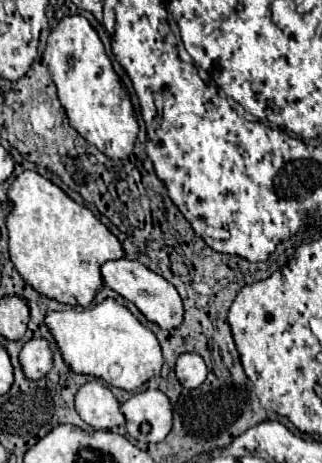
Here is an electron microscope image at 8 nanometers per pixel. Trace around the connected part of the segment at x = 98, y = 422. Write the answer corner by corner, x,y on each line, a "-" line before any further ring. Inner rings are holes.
97,380
87,382
79,388
75,396
75,408
79,416
95,430
111,430
125,422
117,398
105,384

